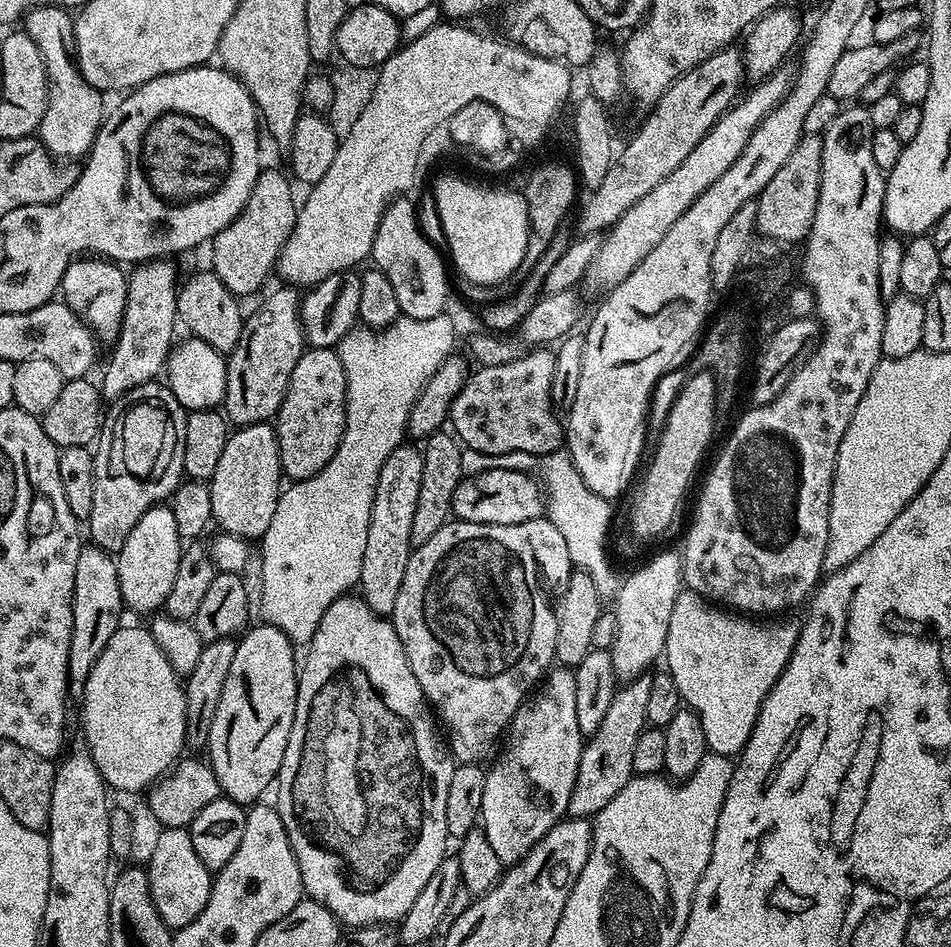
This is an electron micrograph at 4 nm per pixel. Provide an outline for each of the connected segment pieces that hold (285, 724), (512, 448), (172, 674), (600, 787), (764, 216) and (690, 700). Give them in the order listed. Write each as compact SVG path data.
M257 624L257 628L249 627L239 637L234 650L234 663L230 666L230 674L226 674L226 686L222 686L222 698L218 698L218 710L214 710L206 749L206 759L218 778L221 793L245 806L257 803L263 797L260 795L271 786L272 779L279 774L284 755L288 752L292 727L296 724L298 660L296 664L292 639L272 624Z
M538 346L506 365L477 367L465 380L449 412L457 439L486 458L514 452L541 456L559 451L564 442L564 424L556 416L558 405L551 394L555 356L555 351Z
M122 626L114 634L114 638L110 638L110 642L106 642L106 650L102 650L102 654L98 654L98 662L94 662L94 670L90 670L90 678L86 678L86 686L84 687L84 695L82 697L84 703L84 732L83 739L88 742L88 749L94 758L94 762L98 766L100 776L104 780L105 785L109 789L117 788L120 792L140 792L152 787L157 780L161 779L175 765L176 761L181 759L182 753L185 751L186 745L186 698L184 697L184 686L181 677L177 675L174 666L167 660L166 654L159 648L158 642L152 637L147 627L128 628Z
M645 674L617 687L606 716L593 736L587 737L578 762L578 778L570 794L567 815L572 818L591 818L626 786L634 773L634 745L648 724L646 706L649 705L652 676Z
M805 134L794 146L790 158L778 169L778 174L766 182L756 197L756 230L759 235L776 240L777 245L796 244L808 239L808 231L814 222L814 210L818 206L818 190L822 178L823 135Z
M681 590L674 602L663 659L668 660L666 671L672 676L681 701L695 712L698 722L702 722L709 752L735 757L743 750L754 730L766 694L770 694L774 682L778 682L782 670L790 662L790 654L800 637L800 624L792 620L771 624L768 620L771 619L745 618L687 590Z

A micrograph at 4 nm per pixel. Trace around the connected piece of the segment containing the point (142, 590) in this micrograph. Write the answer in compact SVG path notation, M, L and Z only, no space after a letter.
M157 506L146 510L146 514L142 514L142 518L138 518L138 526L134 526L134 530L130 530L130 538L126 538L122 550L115 553L118 566L118 586L122 590L124 607L129 613L150 612L149 614L156 614L163 609L170 589L174 586L174 578L178 574L181 551L182 541L178 534L178 526L174 522L171 507Z

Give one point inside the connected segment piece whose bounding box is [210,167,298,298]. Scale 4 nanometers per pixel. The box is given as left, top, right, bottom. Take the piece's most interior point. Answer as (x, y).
(243, 254)

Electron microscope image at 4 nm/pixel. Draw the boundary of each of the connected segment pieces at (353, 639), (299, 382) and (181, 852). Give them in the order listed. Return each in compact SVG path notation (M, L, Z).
M347 594L338 597L322 614L322 622L307 645L308 661L303 661L302 672L308 676L332 677L312 696L312 709L308 712L308 729L304 732L304 749L300 752L300 765L296 768L296 777L292 780L292 804L279 805L278 811L288 831L290 846L294 850L294 858L298 858L298 870L302 874L305 893L316 900L326 910L336 915L341 925L349 929L365 928L368 924L392 924L403 920L406 910L414 906L418 894L422 894L426 882L434 875L434 870L444 859L450 843L446 826L446 789L450 786L450 774L454 767L453 757L446 747L445 741L436 733L437 721L433 709L424 697L422 686L418 686L418 678L414 678L414 670L410 670L410 662L406 658L406 650L402 650L402 642L394 630L391 619L374 614L370 606L359 595Z
M308 348L298 358L298 366L294 366L294 374L290 374L282 406L274 417L274 427L280 447L280 471L289 481L305 480L318 474L318 470L322 470L322 466L326 466L326 462L334 458L346 426L347 389L346 374L342 370L340 353L336 348Z
M164 828L156 836L156 845L152 848L152 857L146 863L148 873L148 885L154 906L166 922L166 926L173 930L184 928L206 906L210 898L210 890L214 879L213 873L198 858L194 850L192 834L188 828Z

